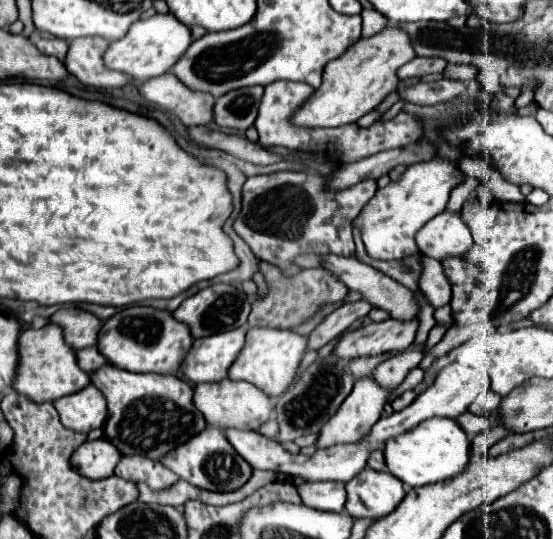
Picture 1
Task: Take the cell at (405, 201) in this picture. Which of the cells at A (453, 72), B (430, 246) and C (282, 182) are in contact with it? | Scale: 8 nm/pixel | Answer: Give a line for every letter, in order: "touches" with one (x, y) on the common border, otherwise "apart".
A: apart
B: touches (423, 226)
C: touches (364, 206)

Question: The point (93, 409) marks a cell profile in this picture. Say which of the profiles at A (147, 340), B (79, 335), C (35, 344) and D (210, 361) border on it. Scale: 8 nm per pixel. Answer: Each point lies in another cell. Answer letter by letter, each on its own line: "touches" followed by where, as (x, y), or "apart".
A: apart
B: apart
C: touches (72, 392)
D: apart

